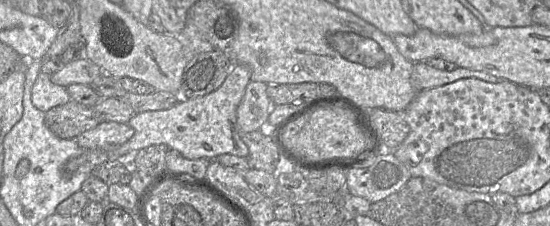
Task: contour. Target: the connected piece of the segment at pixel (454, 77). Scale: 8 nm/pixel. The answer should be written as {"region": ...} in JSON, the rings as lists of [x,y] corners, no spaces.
{"region":[[[425,62],[414,63],[411,73],[411,83],[417,92],[453,83],[464,78],[478,78],[490,83],[506,81],[484,71],[463,67],[457,67],[452,71],[444,71],[436,69]]]}

